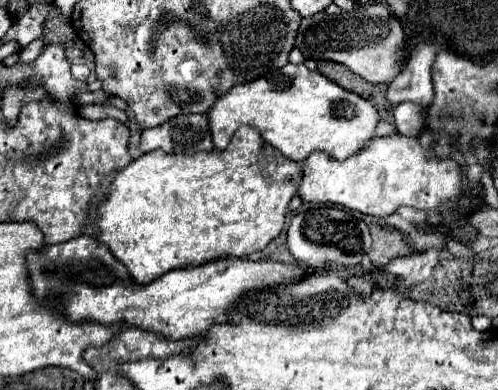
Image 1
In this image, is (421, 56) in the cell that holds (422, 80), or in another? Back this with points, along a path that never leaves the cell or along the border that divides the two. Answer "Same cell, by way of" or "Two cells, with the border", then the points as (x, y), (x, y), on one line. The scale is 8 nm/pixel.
Same cell, by way of (421, 68)

